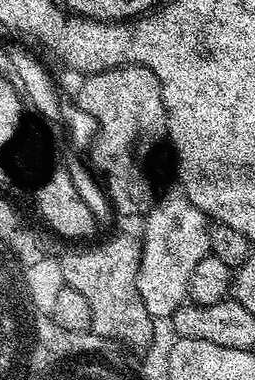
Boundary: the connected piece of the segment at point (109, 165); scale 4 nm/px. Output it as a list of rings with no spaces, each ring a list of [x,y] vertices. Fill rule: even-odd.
[[[121,66],[115,70],[105,70],[99,74],[87,74],[78,86],[76,104],[84,108],[98,122],[96,141],[93,143],[94,166],[106,181],[110,202],[122,214],[145,215],[156,201],[154,182],[150,179],[150,157],[158,150],[161,142],[167,141],[166,109],[160,92],[160,80],[143,66]]]

